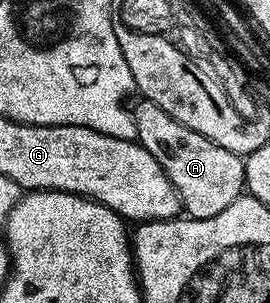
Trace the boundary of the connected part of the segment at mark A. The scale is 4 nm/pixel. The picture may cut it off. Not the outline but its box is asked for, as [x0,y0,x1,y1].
[133,99,247,219]

